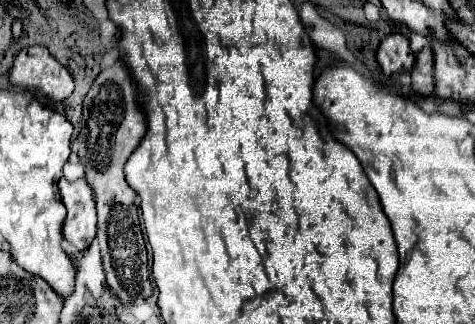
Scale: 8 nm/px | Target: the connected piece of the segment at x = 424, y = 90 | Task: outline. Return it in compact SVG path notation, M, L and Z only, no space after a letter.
M424 46L416 56L416 64L412 68L412 90L420 96L434 94L434 56L430 46Z

